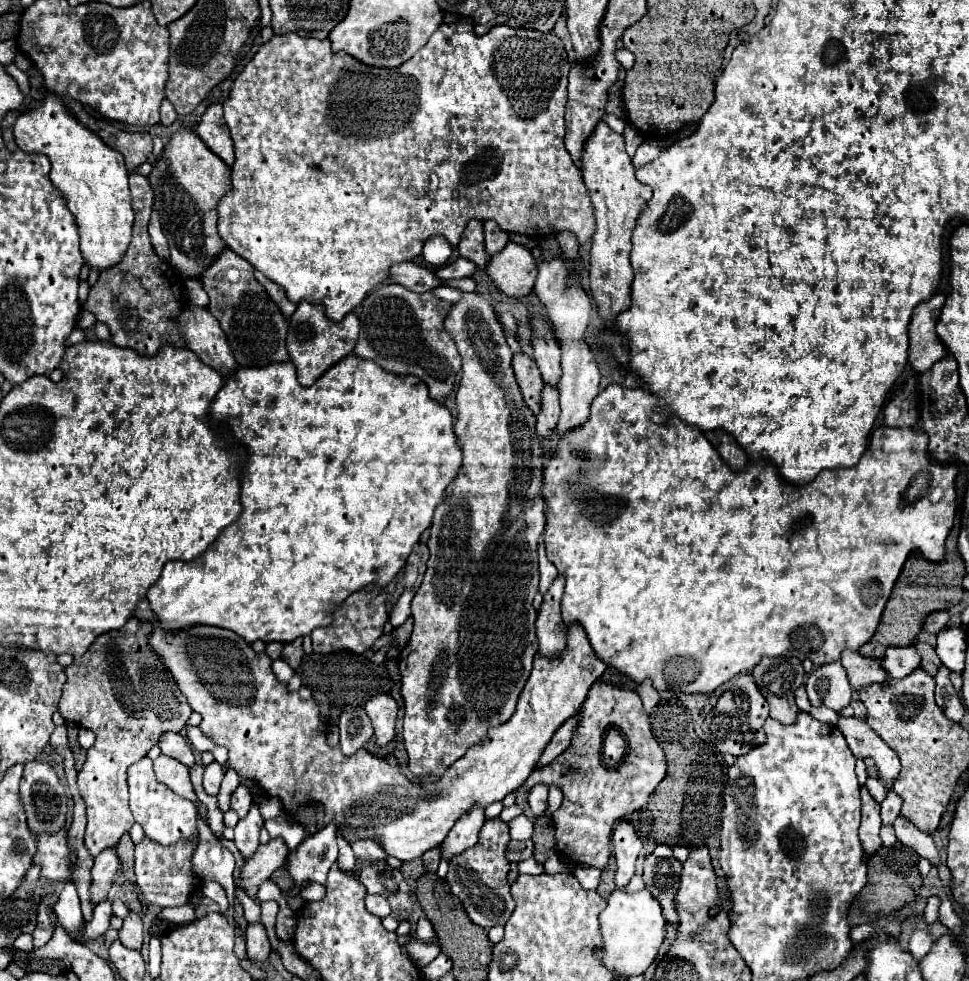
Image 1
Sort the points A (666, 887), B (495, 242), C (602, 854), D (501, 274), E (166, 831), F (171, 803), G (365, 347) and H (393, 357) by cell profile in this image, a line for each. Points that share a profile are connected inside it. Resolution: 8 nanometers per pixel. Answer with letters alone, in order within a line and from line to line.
A
B
C
D
E F
G H

